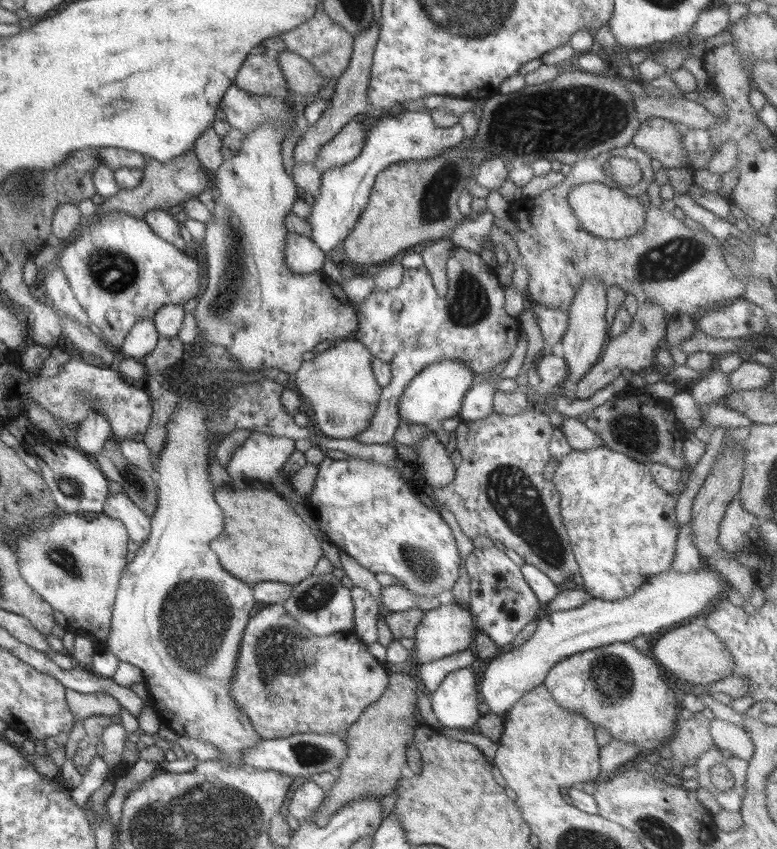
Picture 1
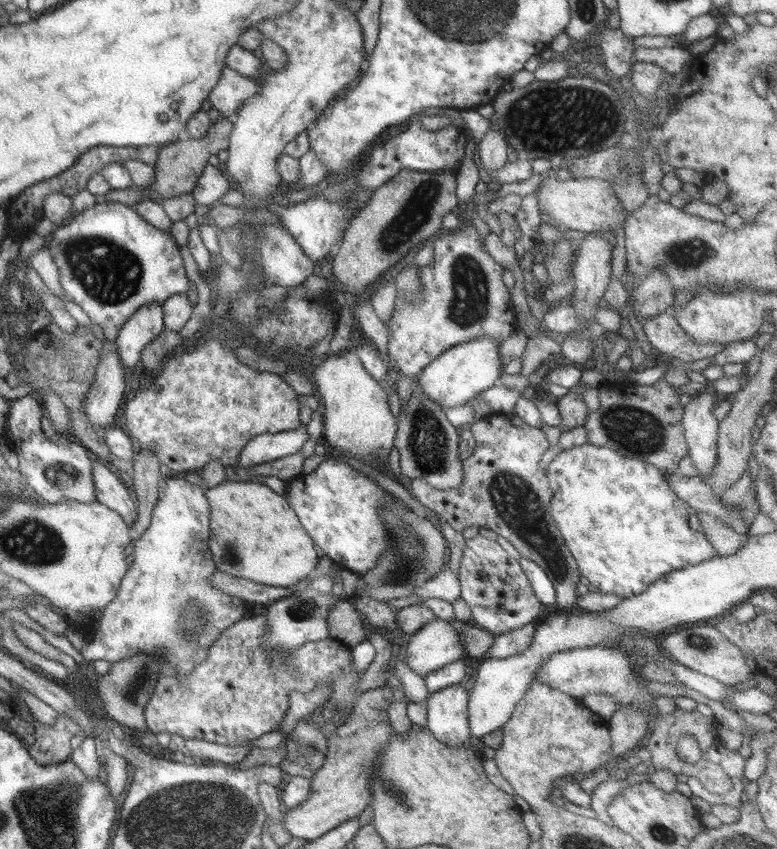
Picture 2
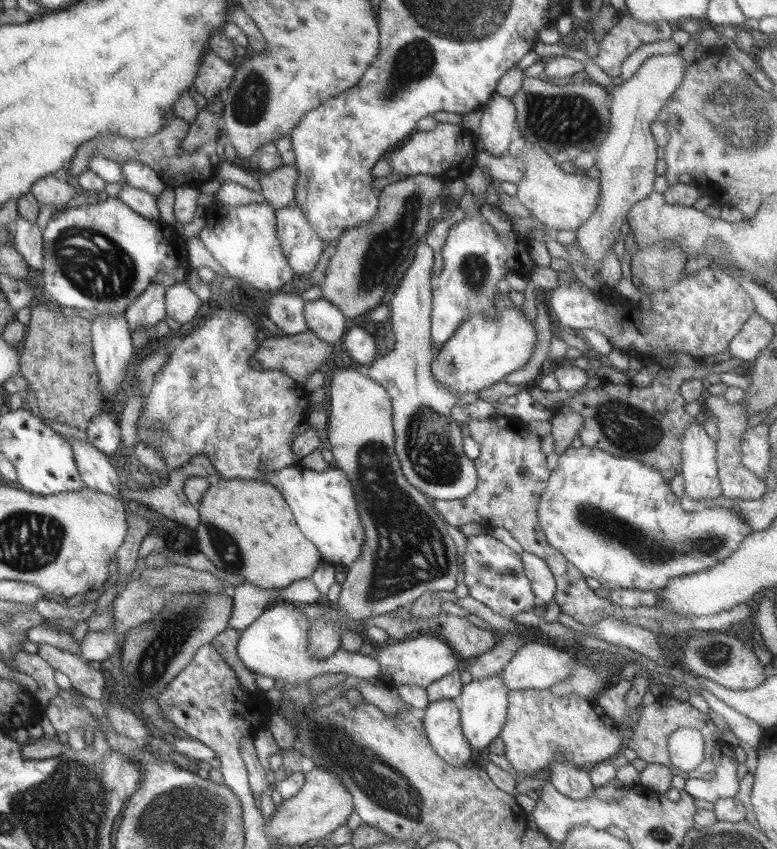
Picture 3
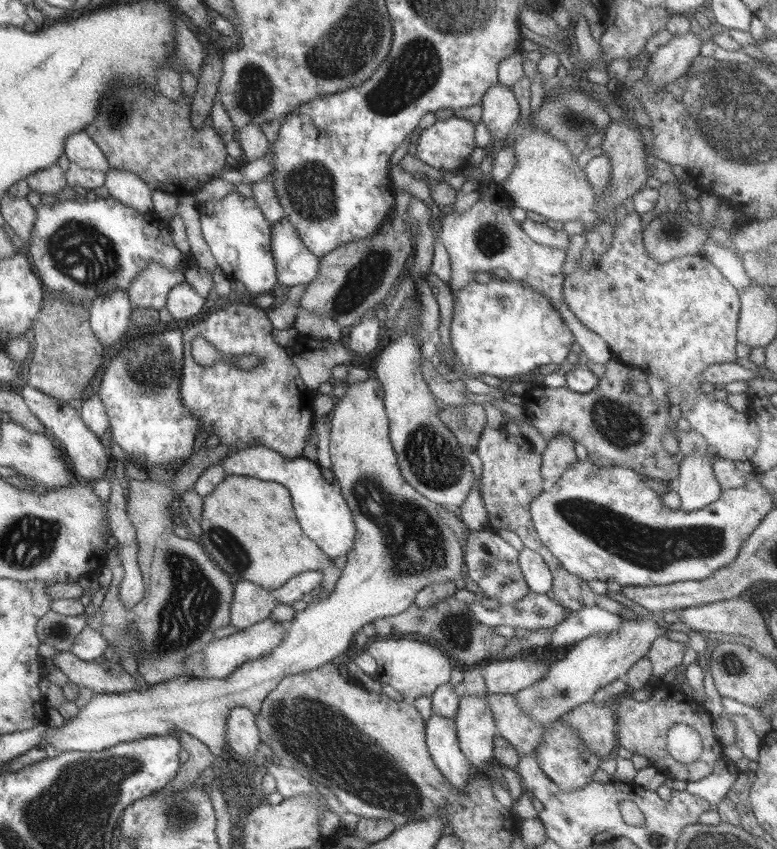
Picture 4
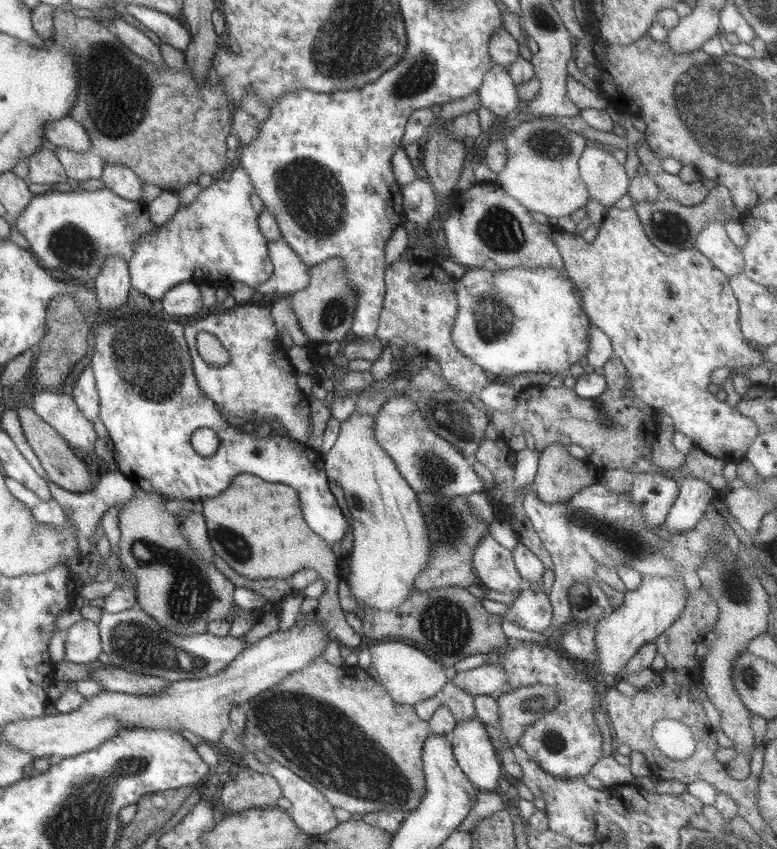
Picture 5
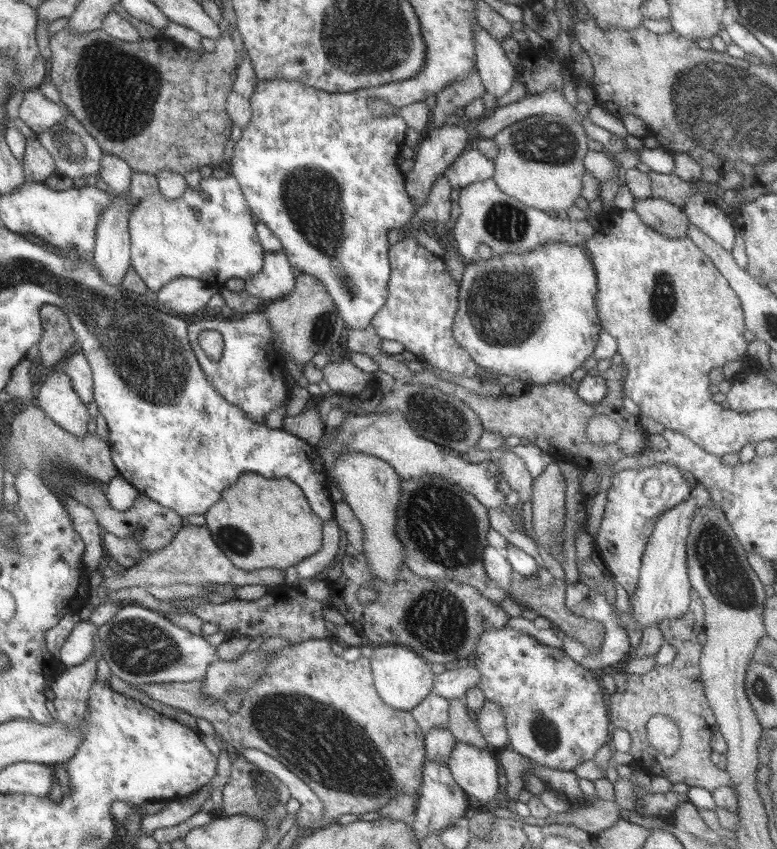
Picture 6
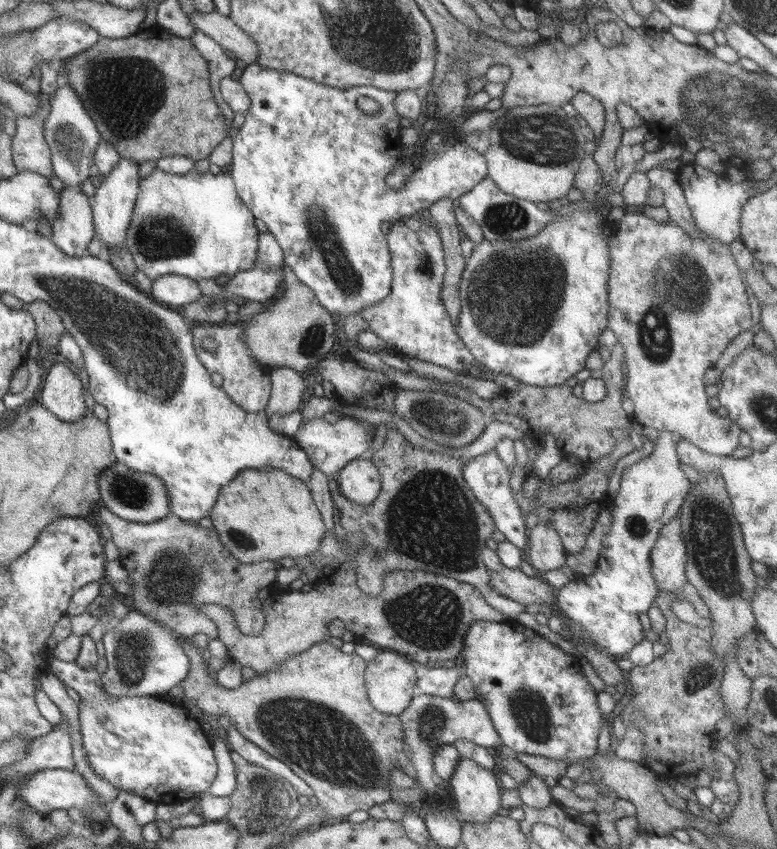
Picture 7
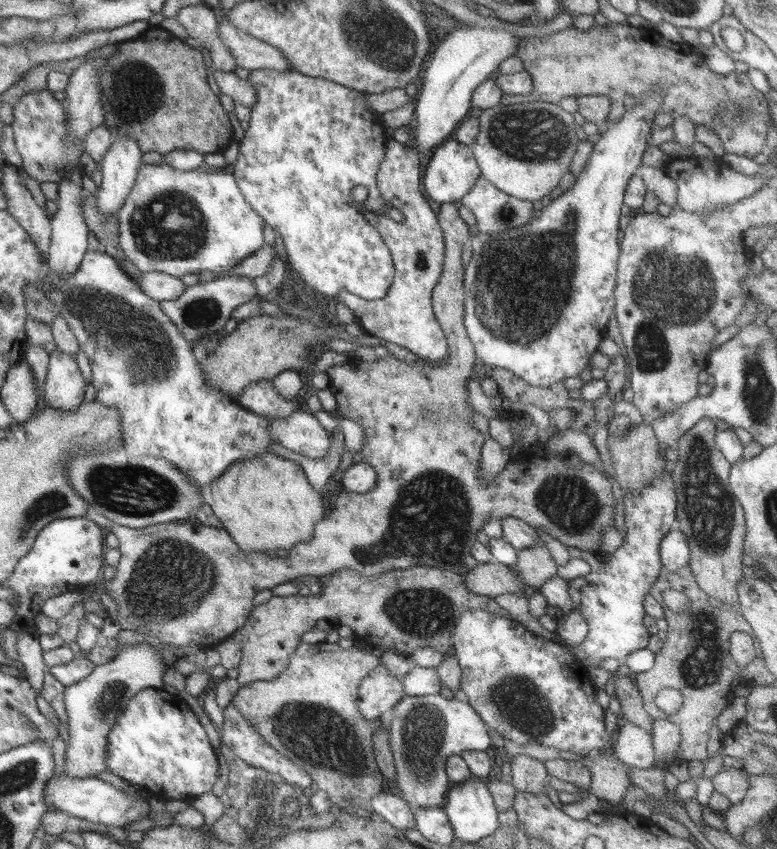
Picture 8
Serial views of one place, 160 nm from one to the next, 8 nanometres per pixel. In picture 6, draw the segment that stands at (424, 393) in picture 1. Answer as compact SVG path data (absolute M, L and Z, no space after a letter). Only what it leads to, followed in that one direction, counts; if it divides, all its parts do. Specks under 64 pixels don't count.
M554 242L524 254L501 254L491 259L477 258L467 262L459 282L458 310L453 324L453 337L494 377L501 374L531 380L530 384L558 383L564 376L583 366L603 331L596 310L596 271L583 243Z

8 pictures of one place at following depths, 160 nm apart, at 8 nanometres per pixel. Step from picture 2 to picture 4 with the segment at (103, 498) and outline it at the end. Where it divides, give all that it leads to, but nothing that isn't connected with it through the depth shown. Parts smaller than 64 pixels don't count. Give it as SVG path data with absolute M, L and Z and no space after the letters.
M28 384L20 390L20 394L22 398L25 398L29 409L44 423L48 434L63 449L66 458L70 460L71 468L73 470L92 470L94 472L94 474L77 474L77 480L92 483L98 479L108 477L107 471L111 468L112 462L109 448L104 448L104 444L98 440L99 436L85 425L85 421L81 418L76 407L70 406L68 402L61 402L60 399L56 399L52 395L48 395L44 391L38 390L37 387Z

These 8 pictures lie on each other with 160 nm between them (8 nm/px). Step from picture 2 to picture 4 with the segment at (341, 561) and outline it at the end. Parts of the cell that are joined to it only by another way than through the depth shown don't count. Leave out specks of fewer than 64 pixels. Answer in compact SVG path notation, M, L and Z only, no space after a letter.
M253 446L242 450L232 456L226 456L220 461L223 471L228 475L258 478L263 481L277 482L290 492L294 513L302 531L333 560L346 556L354 547L356 539L356 526L352 518L350 506L341 494L339 482L328 482L320 473L315 462L305 456L284 458L271 448Z

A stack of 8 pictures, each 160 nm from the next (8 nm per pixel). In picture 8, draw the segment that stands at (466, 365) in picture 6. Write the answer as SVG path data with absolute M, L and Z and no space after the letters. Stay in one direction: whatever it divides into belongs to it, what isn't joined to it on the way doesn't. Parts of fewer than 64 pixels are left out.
M388 139L384 159L376 174L377 187L388 207L398 208L405 216L404 221L396 222L379 213L375 226L390 249L395 268L395 279L386 297L368 301L342 290L335 300L353 310L355 322L382 340L409 349L423 362L440 363L449 355L449 344L433 311L431 295L443 271L445 242L437 214L430 207L428 198L422 195L418 155L410 146Z

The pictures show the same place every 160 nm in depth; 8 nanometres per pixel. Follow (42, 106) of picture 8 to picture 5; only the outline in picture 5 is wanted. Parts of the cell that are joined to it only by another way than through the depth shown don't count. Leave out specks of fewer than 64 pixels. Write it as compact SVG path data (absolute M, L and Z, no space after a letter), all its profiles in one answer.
M41 149L33 157L28 158L27 166L29 183L51 184L69 181L57 155L48 149Z

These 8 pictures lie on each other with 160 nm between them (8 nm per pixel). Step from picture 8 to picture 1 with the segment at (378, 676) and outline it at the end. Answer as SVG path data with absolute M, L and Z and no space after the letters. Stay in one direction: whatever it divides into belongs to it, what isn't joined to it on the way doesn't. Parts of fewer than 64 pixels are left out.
M450 602L445 605L440 605L434 610L424 612L422 620L416 628L414 650L415 663L420 666L427 662L432 662L451 654L458 654L460 651L469 649L472 645L472 635L476 630L475 620L471 610L464 605Z

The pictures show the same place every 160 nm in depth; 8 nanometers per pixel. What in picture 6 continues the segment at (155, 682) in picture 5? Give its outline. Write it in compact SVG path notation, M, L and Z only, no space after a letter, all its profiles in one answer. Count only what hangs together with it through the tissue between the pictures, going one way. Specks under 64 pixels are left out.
M309 639L306 642L300 642L300 644L293 644L292 646L286 646L285 648L276 650L274 660L269 662L266 670L262 671L262 674L258 677L258 680L250 687L245 690L245 697L242 699L242 704L239 706L239 711L236 714L230 714L229 710L225 709L223 705L224 698L217 700L209 700L205 694L203 694L203 680L194 680L192 682L169 682L169 683L146 683L145 685L140 685L137 689L141 690L152 698L152 700L158 700L166 706L172 706L172 708L179 710L184 710L194 717L204 718L213 724L213 727L220 735L221 745L225 746L230 744L234 746L234 750L243 750L243 748L250 748L254 750L261 750L266 754L272 756L276 760L282 762L286 766L287 770L294 772L306 785L320 797L324 805L324 816L317 822L313 824L311 828L315 830L318 828L324 828L330 826L332 823L336 822L339 816L342 814L364 814L365 812L376 812L381 811L382 808L387 805L396 795L401 794L414 794L418 790L418 785L422 782L422 770L423 764L426 760L427 752L424 746L425 734L420 730L418 723L412 716L410 711L403 711L392 708L388 706L378 694L374 686L373 674L371 671L371 664L369 658L363 655L354 662L348 662L342 658L342 656L334 655L331 651L331 646L333 645L333 640L328 639Z

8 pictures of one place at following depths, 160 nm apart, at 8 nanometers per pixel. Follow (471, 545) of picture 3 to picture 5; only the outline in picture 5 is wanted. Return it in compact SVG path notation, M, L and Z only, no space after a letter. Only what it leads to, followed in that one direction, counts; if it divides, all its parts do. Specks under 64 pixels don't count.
M488 535L474 550L474 571L484 586L496 592L514 592L522 586L512 551Z

